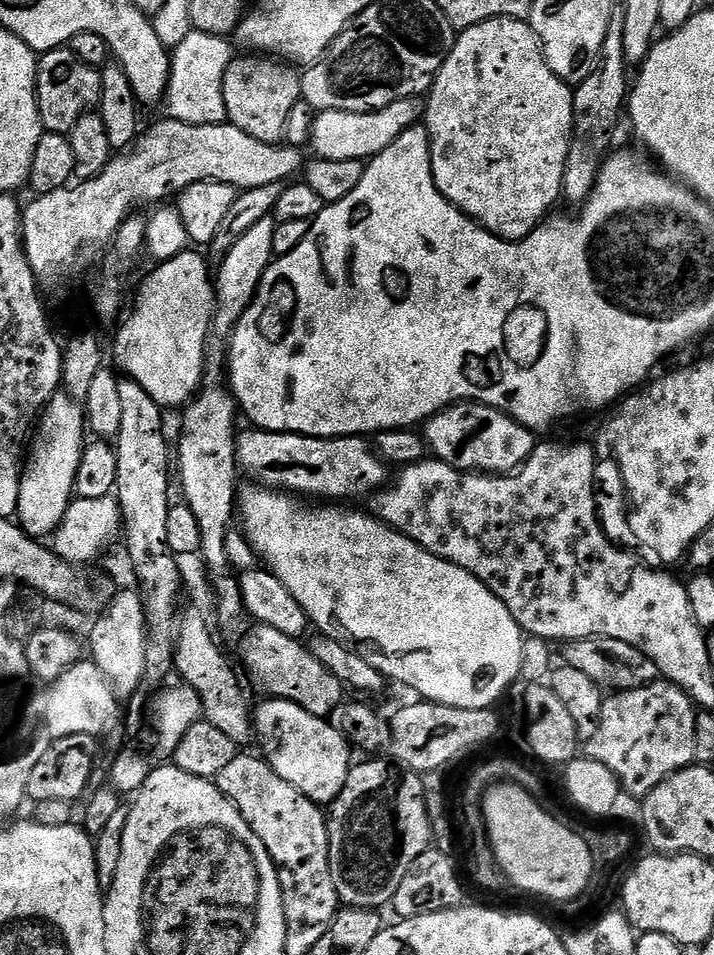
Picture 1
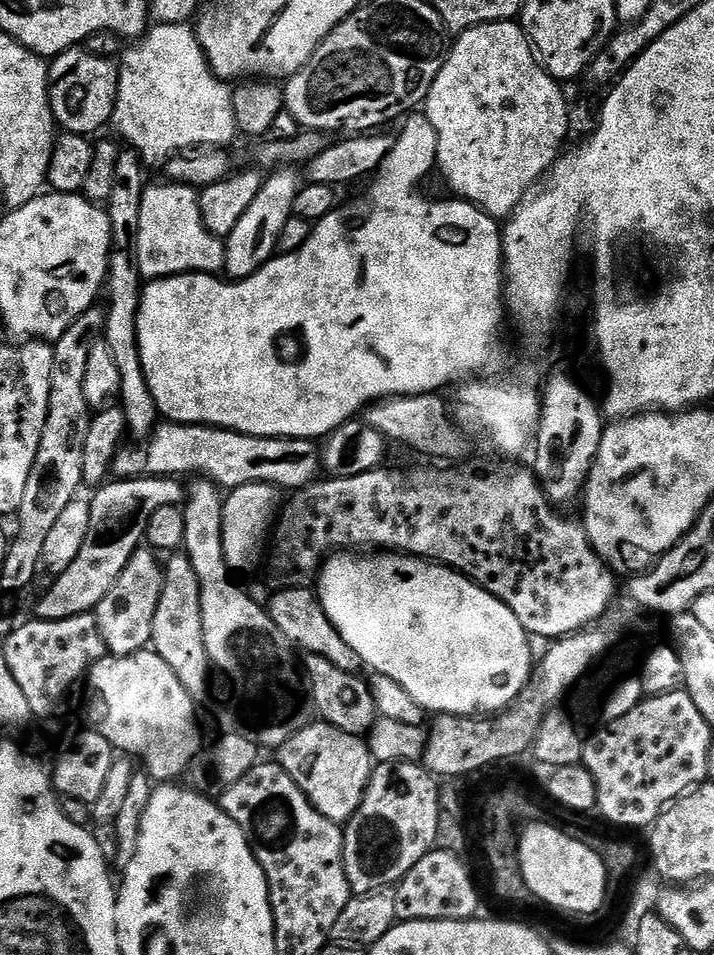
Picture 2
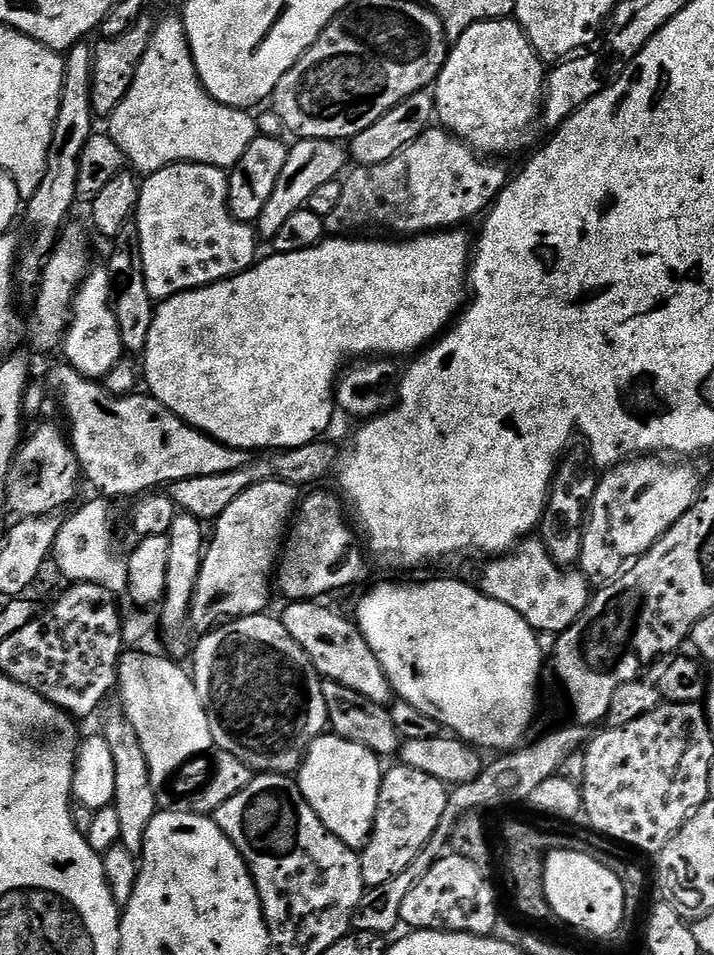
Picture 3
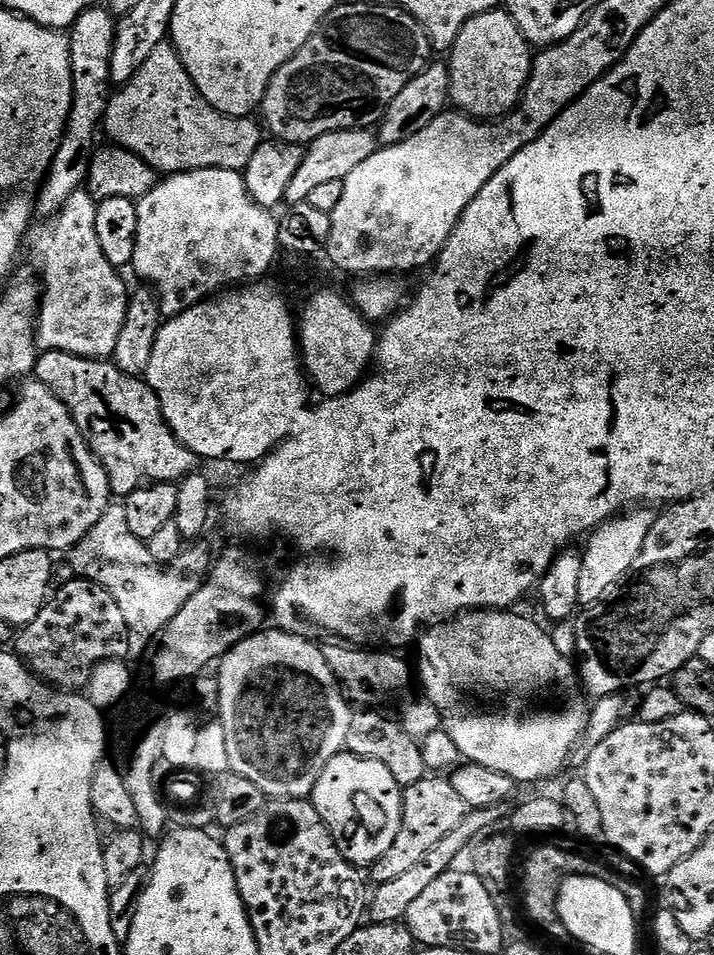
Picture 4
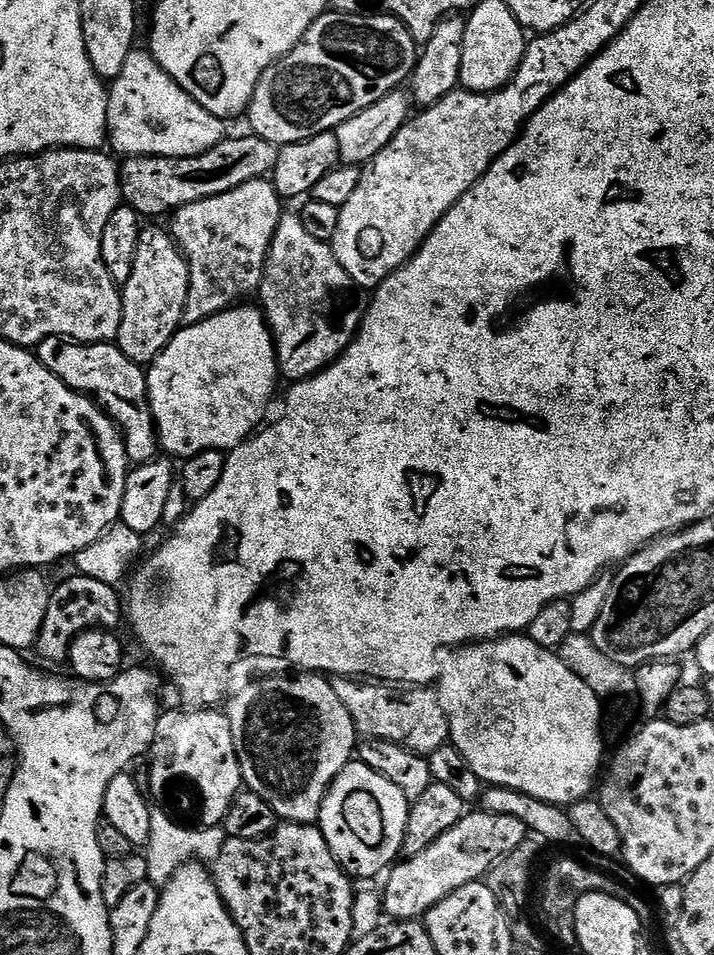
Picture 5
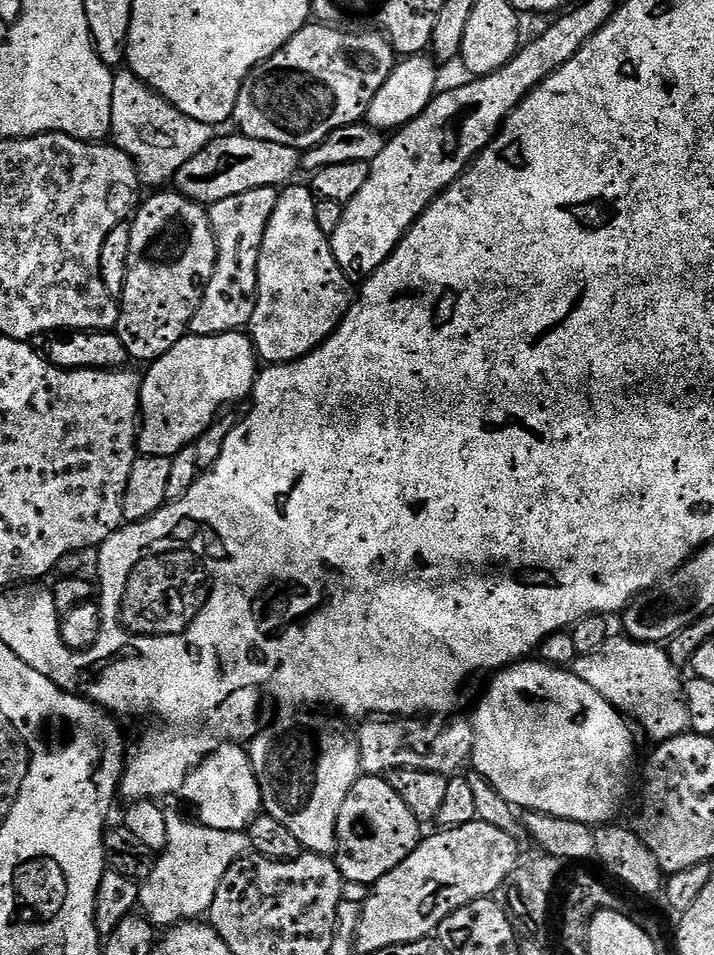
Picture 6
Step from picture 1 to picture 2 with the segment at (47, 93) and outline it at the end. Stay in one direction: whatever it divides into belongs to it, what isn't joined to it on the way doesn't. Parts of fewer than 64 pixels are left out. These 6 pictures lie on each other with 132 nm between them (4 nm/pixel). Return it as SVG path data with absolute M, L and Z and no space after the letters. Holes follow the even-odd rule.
M87 47L67 48L48 64L48 97L52 118L61 129L88 136L112 124L118 98L120 69L116 60L90 54Z

